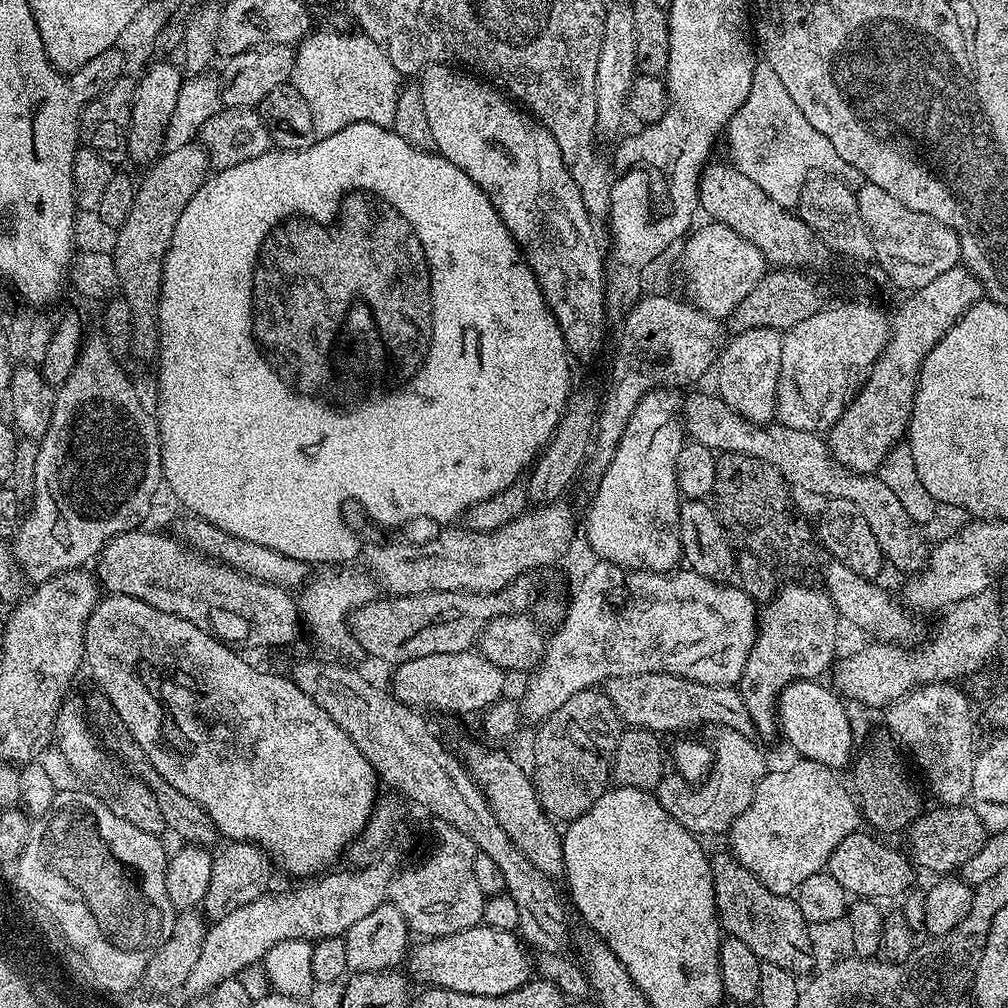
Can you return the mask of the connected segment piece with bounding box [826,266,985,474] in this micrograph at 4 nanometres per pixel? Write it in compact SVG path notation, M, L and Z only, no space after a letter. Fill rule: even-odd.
M963 266L946 270L934 282L909 291L904 305L891 317L888 341L874 362L866 382L848 402L848 408L826 433L828 448L838 463L850 471L872 474L881 468L892 449L905 439L920 367L926 354L938 346L941 338L957 324L980 300L985 299L984 287L972 271Z

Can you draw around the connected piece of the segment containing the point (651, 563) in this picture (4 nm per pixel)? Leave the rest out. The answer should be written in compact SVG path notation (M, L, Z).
M660 387L651 392L646 393L638 402L638 406L634 410L634 414L630 418L630 422L626 422L626 430L622 434L622 438L618 442L618 450L614 454L614 458L610 462L610 466L606 470L606 474L602 474L602 482L591 493L592 505L588 508L588 544L592 547L593 557L602 560L611 560L614 564L619 564L629 570L644 569L649 572L670 572L673 571L681 563L682 553L680 550L680 481L678 479L678 465L680 462L680 452L684 449L686 443L686 428L676 417L676 411L681 411L682 400L675 396L675 391L669 390L667 387Z

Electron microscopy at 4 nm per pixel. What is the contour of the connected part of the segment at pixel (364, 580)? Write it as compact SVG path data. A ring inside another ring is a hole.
M328 568L316 575L299 591L297 604L301 621L310 628L317 642L325 650L342 656L358 656L359 648L348 626L348 617L353 612L375 599L376 584L373 577L362 571L347 568Z

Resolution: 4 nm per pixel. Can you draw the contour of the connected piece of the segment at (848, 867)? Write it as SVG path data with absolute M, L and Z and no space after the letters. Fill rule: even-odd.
M857 830L844 838L830 854L826 871L834 878L834 882L838 882L838 886L844 888L845 893L853 897L903 897L915 885L912 883L916 880L917 869L913 861L905 853L904 857L898 849L891 848L890 845L883 844L880 840L875 840L871 835L876 837L871 831Z

